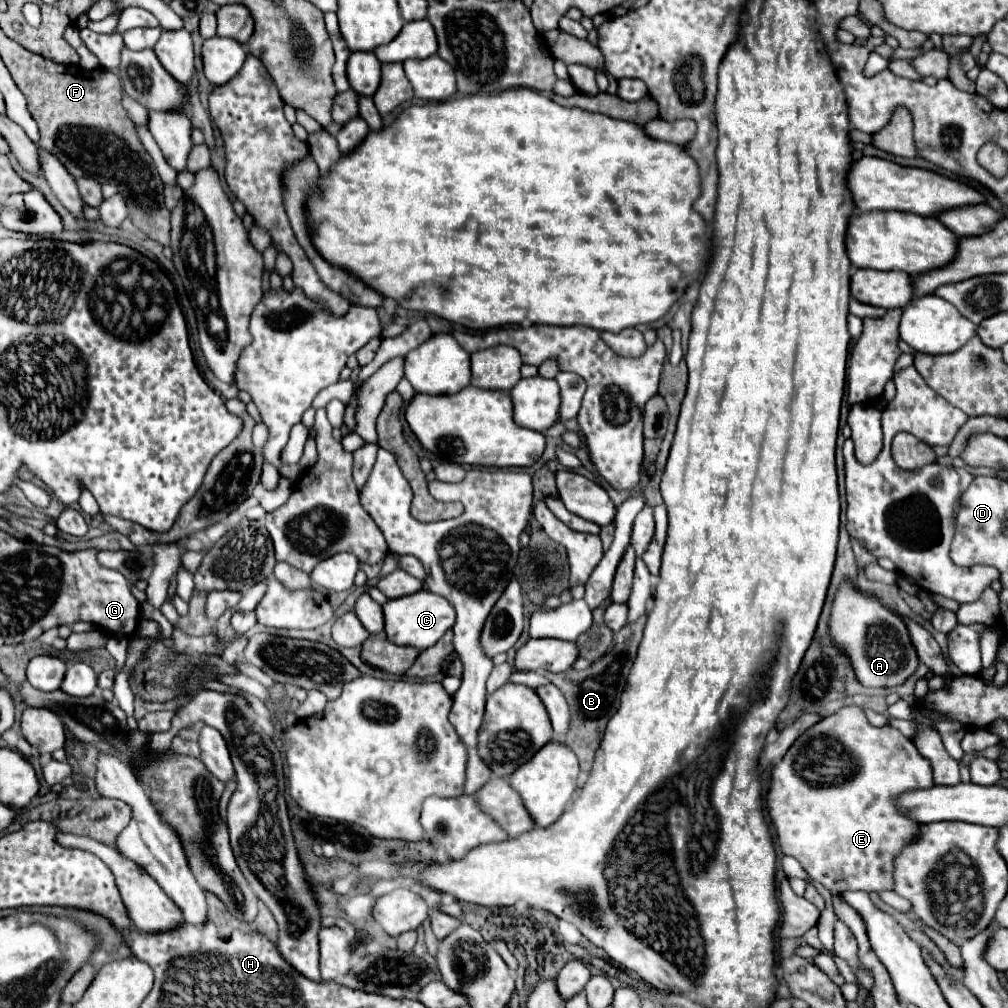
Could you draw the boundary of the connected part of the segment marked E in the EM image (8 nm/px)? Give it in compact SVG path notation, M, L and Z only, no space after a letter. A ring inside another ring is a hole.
M845 706L845 708L839 708L835 714L831 716L825 716L823 720L819 720L815 726L811 726L809 730L805 730L795 742L793 746L787 750L787 754L781 758L781 762L773 764L771 768L771 784L769 784L769 792L767 792L767 810L769 810L769 818L773 822L773 828L775 828L775 834L777 834L777 842L783 850L783 854L787 856L793 856L801 862L801 866L805 868L805 872L817 880L819 884L823 884L827 890L833 890L833 894L841 894L843 890L873 890L877 892L877 888L883 888L883 890L893 890L893 858L897 856L897 852L901 852L901 848L917 834L919 830L919 824L911 822L909 818L901 816L897 806L893 806L893 800L897 798L897 794L905 792L905 790L915 790L915 788L927 788L927 786L933 786L933 772L931 772L931 764L929 760L925 760L915 744L905 738L897 728L893 726L883 726L883 728L875 728L867 722L865 718L865 712L859 708L859 706ZM817 766L835 766L837 768L837 774L833 776L823 776L819 774L815 768Z

